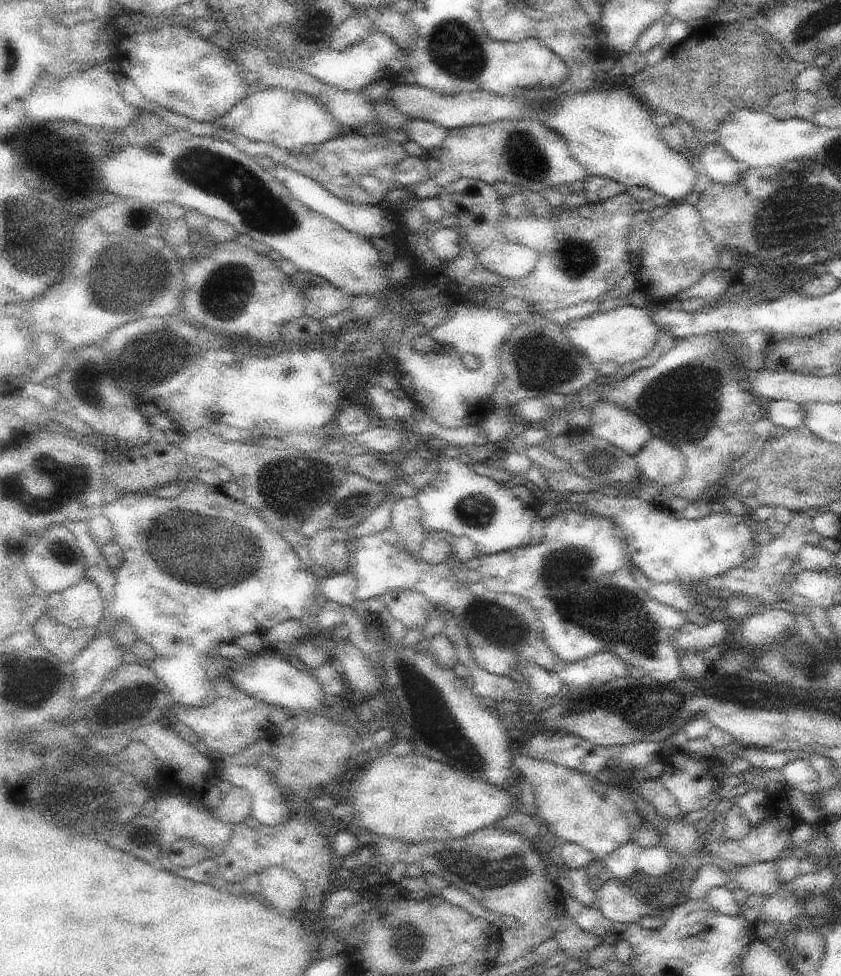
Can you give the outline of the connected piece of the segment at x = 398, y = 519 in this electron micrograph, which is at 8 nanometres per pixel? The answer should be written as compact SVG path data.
M402 497L392 511L393 525L397 537L401 540L406 550L418 558L424 540L429 535L423 525L423 510L418 499Z

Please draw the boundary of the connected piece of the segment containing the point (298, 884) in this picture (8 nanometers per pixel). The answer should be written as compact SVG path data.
M276 865L264 869L258 875L261 892L274 909L282 912L295 912L303 904L305 897L304 883L289 868Z

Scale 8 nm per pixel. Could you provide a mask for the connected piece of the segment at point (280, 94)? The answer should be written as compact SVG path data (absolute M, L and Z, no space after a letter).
M266 86L243 98L229 113L216 122L224 136L240 135L249 141L272 143L291 152L297 152L305 144L323 145L336 137L341 126L331 112L315 98L300 91Z

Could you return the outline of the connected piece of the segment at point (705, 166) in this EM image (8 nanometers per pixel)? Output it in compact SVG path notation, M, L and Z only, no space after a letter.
M718 142L707 144L696 160L700 170L714 182L735 183L746 167L732 158Z

